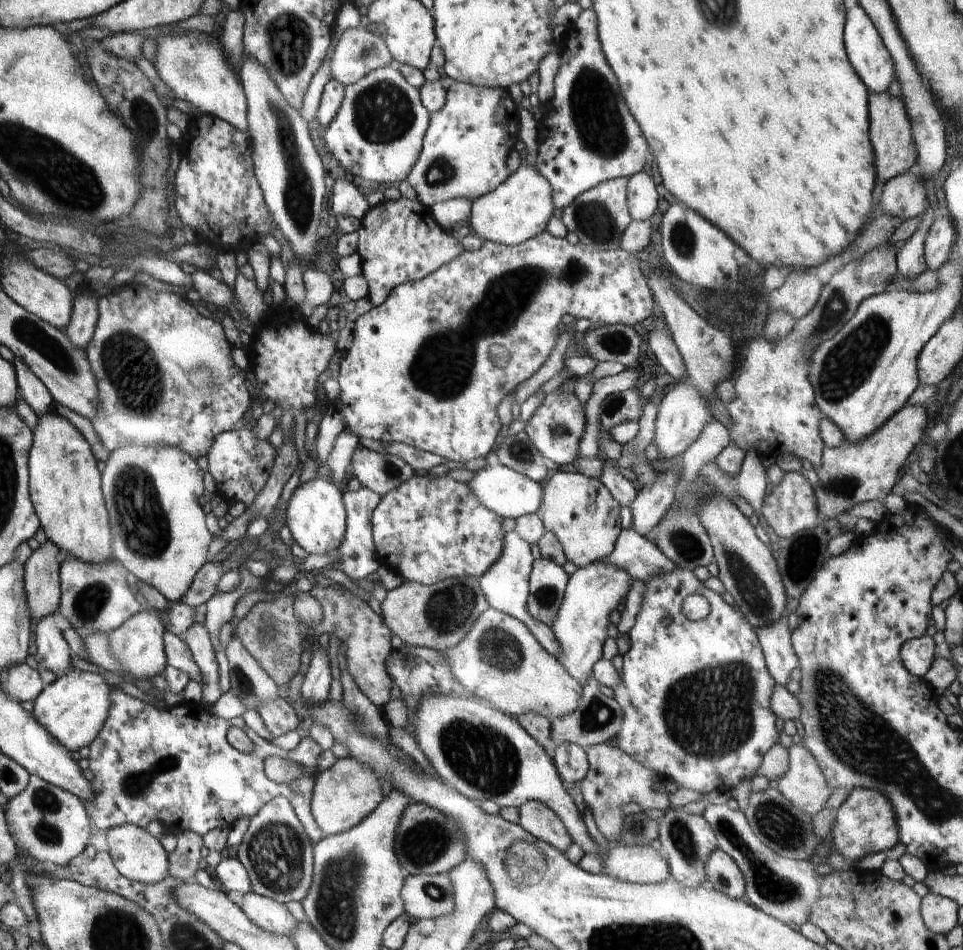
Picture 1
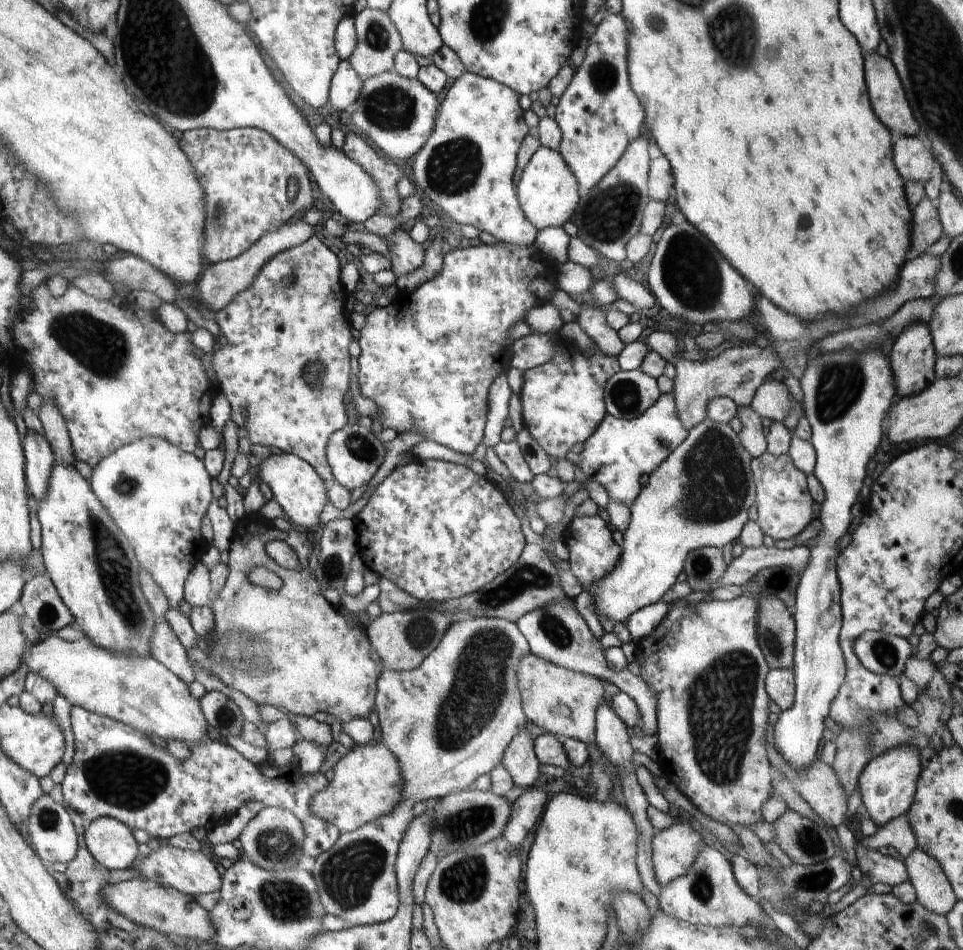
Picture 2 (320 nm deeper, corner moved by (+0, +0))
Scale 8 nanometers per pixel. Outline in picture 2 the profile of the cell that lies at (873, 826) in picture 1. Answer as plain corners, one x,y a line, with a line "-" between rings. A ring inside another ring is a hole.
898,745
872,757
859,776
857,789
862,797
862,811
881,827
907,813
914,802
922,767
919,750
912,745

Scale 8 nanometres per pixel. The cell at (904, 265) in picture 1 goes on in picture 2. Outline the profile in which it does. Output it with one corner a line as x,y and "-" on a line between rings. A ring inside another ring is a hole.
917,323
907,326
896,338
892,347
889,364
896,386
896,400
903,399
913,394
918,394
927,389
935,381
935,348
928,325

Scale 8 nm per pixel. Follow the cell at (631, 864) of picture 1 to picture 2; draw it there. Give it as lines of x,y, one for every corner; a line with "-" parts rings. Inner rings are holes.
682,820
680,823
670,825
667,829
655,831
651,838
652,866
655,872
656,880
661,887
665,887
669,882
683,877
692,863
701,853
705,839
698,831
694,830
690,823

